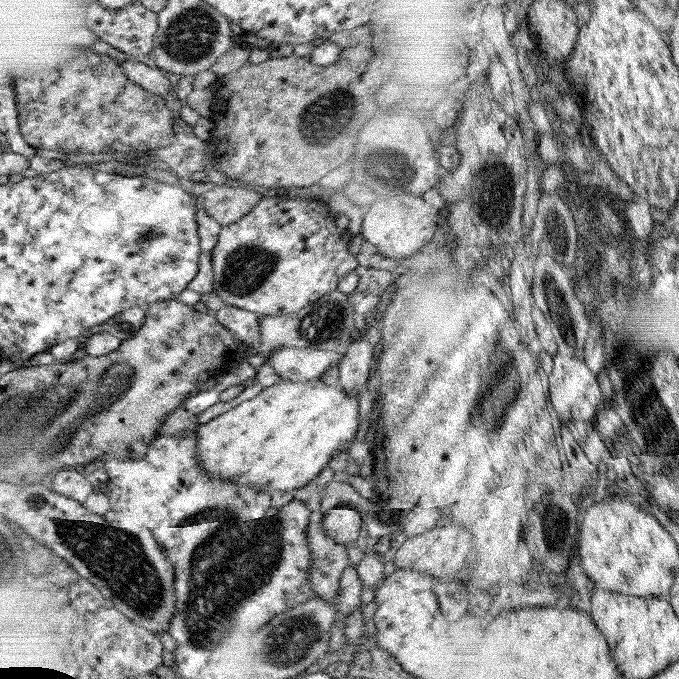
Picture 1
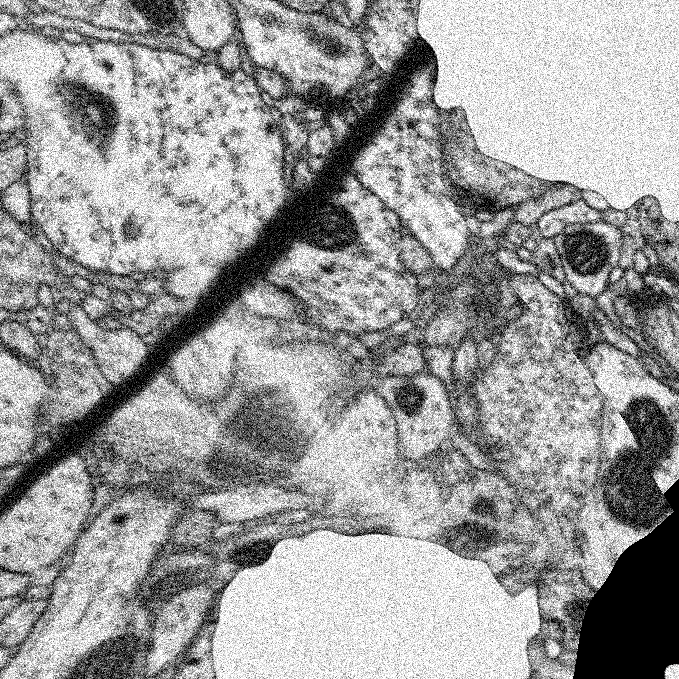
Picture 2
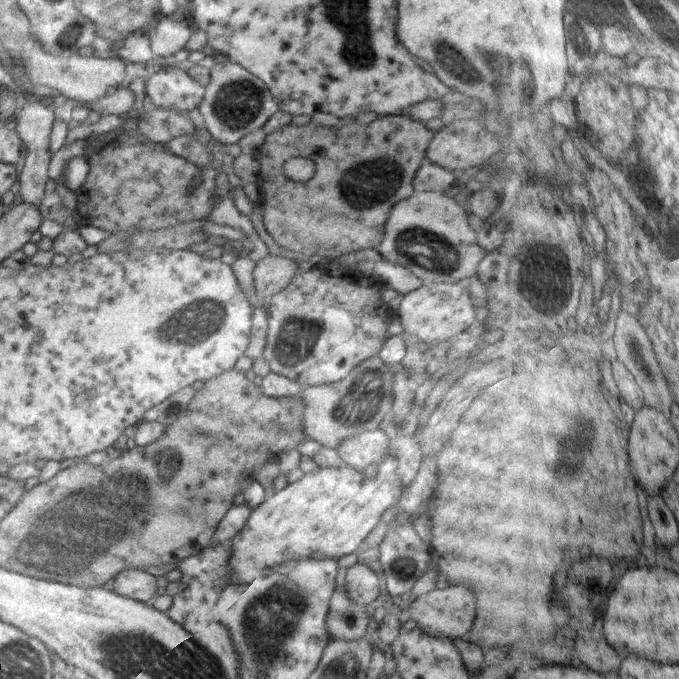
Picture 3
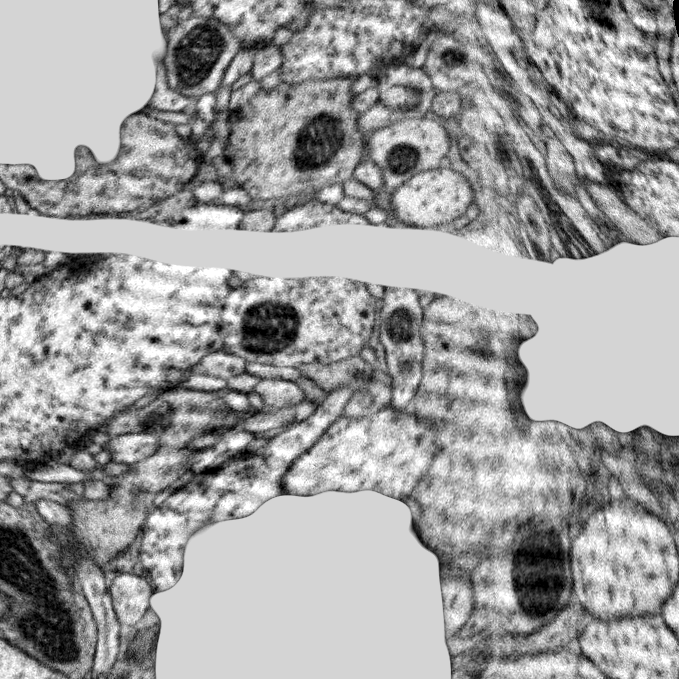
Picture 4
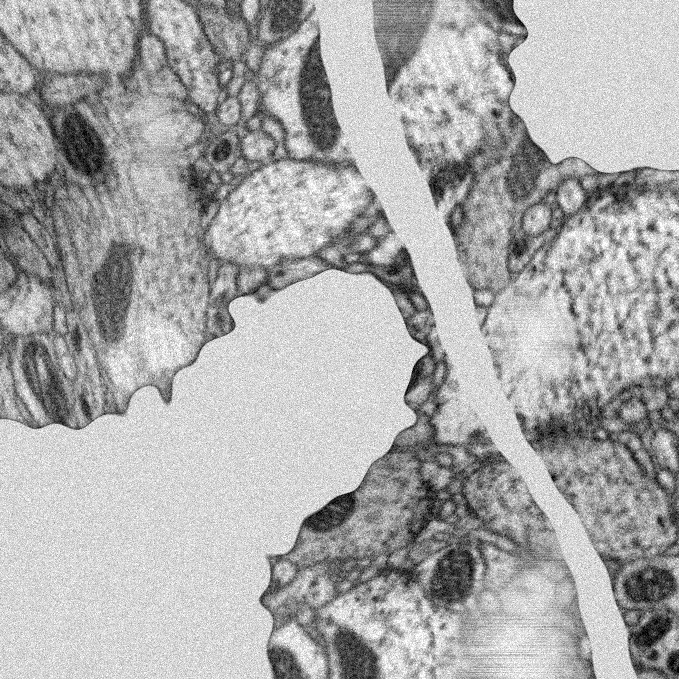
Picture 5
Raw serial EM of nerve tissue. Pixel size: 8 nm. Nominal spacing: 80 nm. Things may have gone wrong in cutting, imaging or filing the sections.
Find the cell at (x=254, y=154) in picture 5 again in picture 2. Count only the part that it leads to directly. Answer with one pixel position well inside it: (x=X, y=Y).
(x=183, y=283)

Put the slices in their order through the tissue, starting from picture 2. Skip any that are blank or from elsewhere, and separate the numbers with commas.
2, 4, 5, 1, 3

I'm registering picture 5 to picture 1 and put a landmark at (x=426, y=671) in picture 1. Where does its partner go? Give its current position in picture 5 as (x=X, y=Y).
(x=177, y=8)

